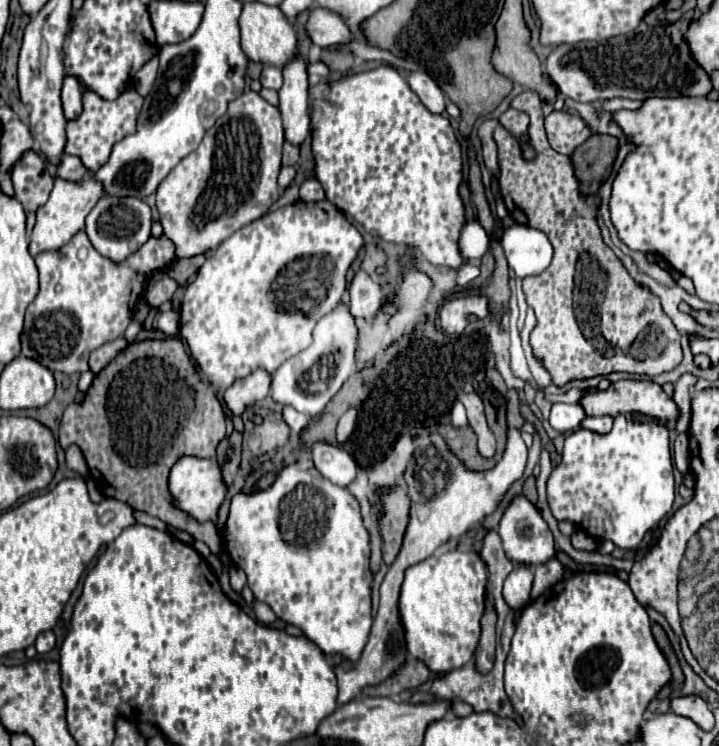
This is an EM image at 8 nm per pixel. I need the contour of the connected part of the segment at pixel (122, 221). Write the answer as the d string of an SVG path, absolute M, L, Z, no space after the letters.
M103 196L93 210L85 218L85 232L91 240L91 244L107 256L113 262L123 262L127 260L133 252L137 252L151 236L151 208L137 198L113 198L113 196Z

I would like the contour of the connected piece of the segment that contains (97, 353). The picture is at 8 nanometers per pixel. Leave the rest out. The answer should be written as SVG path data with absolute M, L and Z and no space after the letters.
M115 340L115 346L101 346L101 348L97 348L97 350L93 350L91 352L91 358L89 358L89 366L91 366L91 370L97 374L97 372L101 372L125 346L121 346L123 344L123 340Z

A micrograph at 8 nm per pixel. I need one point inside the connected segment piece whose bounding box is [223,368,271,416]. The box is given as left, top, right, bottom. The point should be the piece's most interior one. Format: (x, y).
(248, 391)

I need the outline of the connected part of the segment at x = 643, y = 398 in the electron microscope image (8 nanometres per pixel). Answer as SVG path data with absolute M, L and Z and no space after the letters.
M619 380L615 384L611 384L611 388L607 392L585 392L583 400L581 400L587 416L605 416L605 414L625 414L625 412L639 412L645 416L653 416L665 422L673 422L679 418L679 408L677 404L663 392L663 388L659 384L651 380Z

